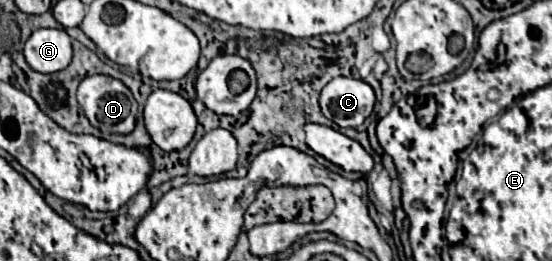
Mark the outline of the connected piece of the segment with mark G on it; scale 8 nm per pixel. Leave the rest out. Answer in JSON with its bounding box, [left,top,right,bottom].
[24,28,72,74]

